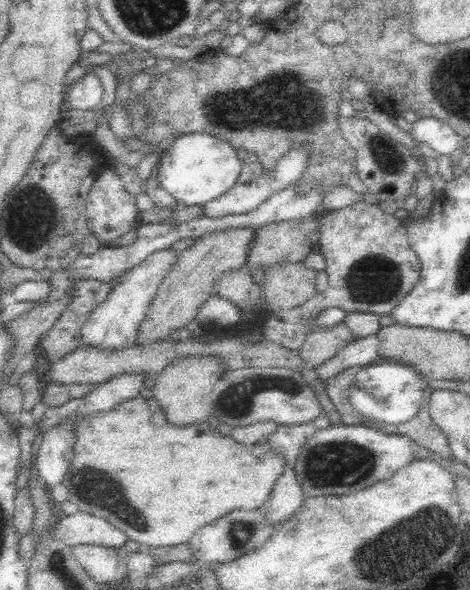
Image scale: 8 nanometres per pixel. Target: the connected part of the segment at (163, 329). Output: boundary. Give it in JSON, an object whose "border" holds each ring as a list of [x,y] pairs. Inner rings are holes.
{"border":[[[225,226],[209,230],[195,236],[195,242],[187,250],[177,252],[169,272],[161,280],[145,320],[141,323],[138,342],[167,338],[170,331],[184,328],[188,321],[195,319],[197,308],[212,293],[217,278],[229,268],[247,264],[260,228],[261,226]]]}

